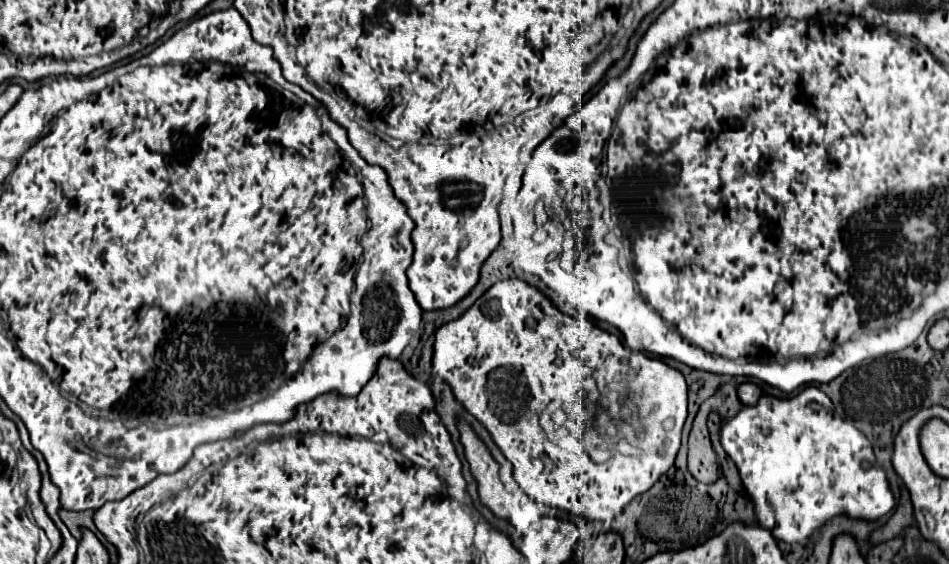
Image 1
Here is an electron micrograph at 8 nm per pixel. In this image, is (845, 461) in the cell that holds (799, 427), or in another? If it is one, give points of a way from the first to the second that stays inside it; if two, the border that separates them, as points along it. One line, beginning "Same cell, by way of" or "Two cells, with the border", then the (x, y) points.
Same cell, by way of (816, 424), (845, 453)

